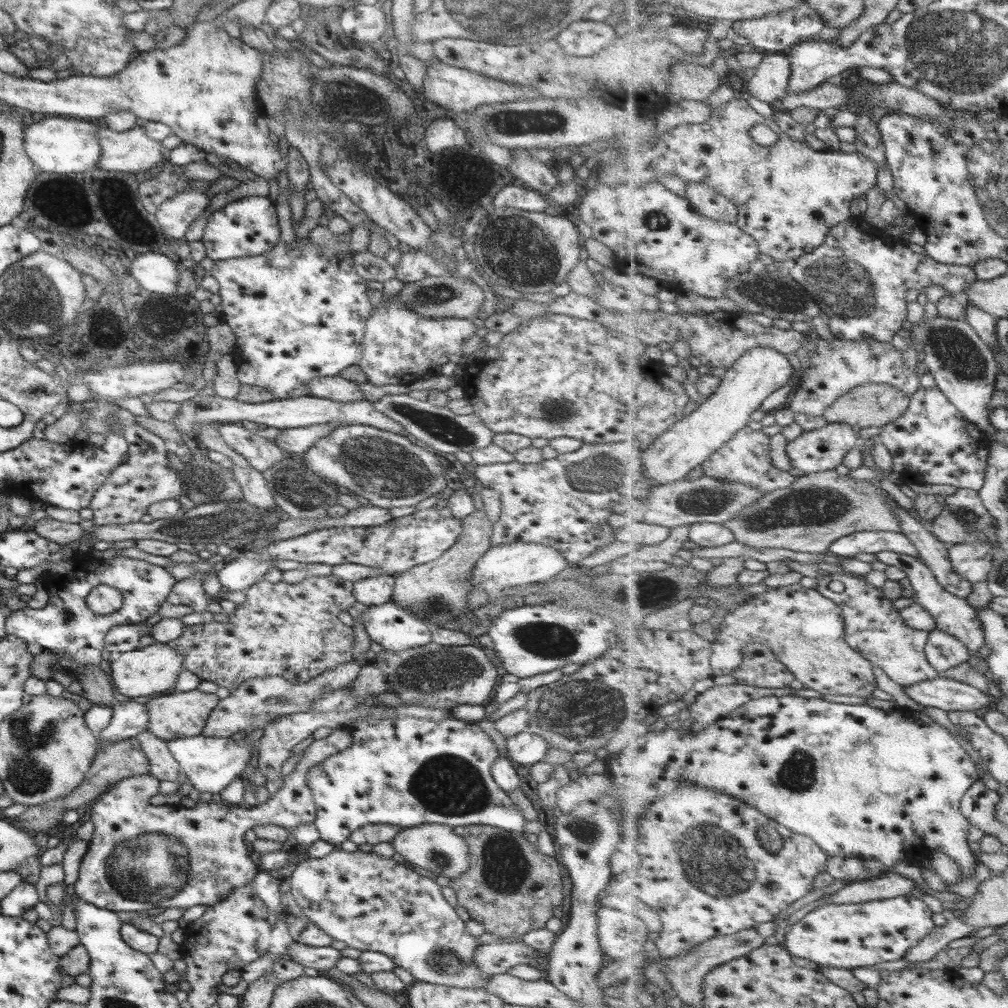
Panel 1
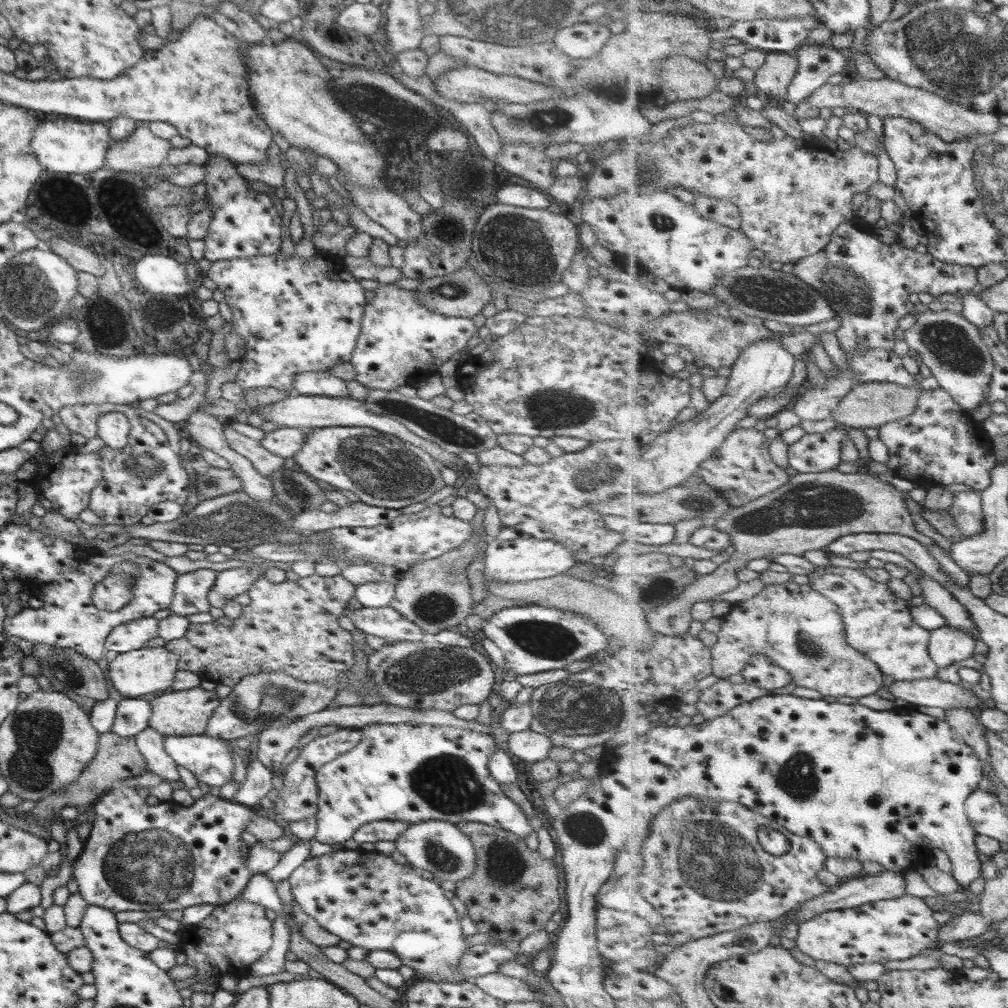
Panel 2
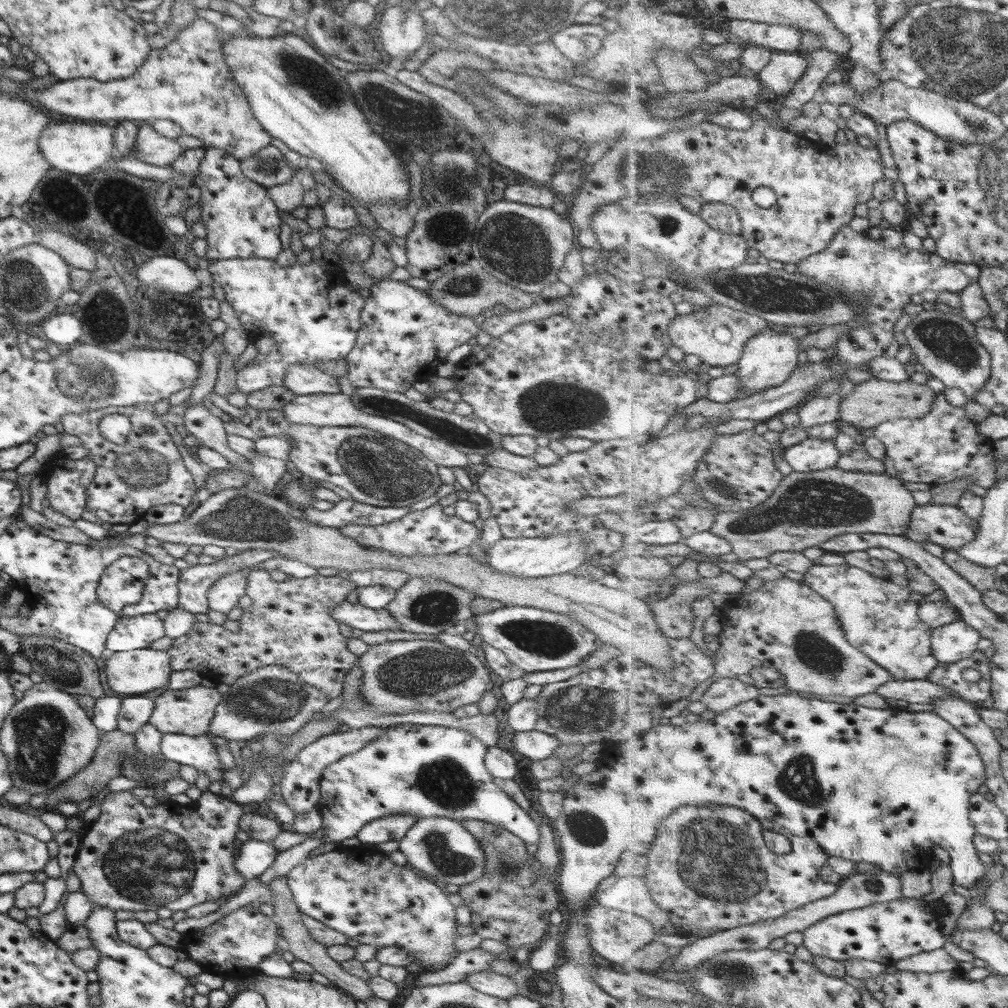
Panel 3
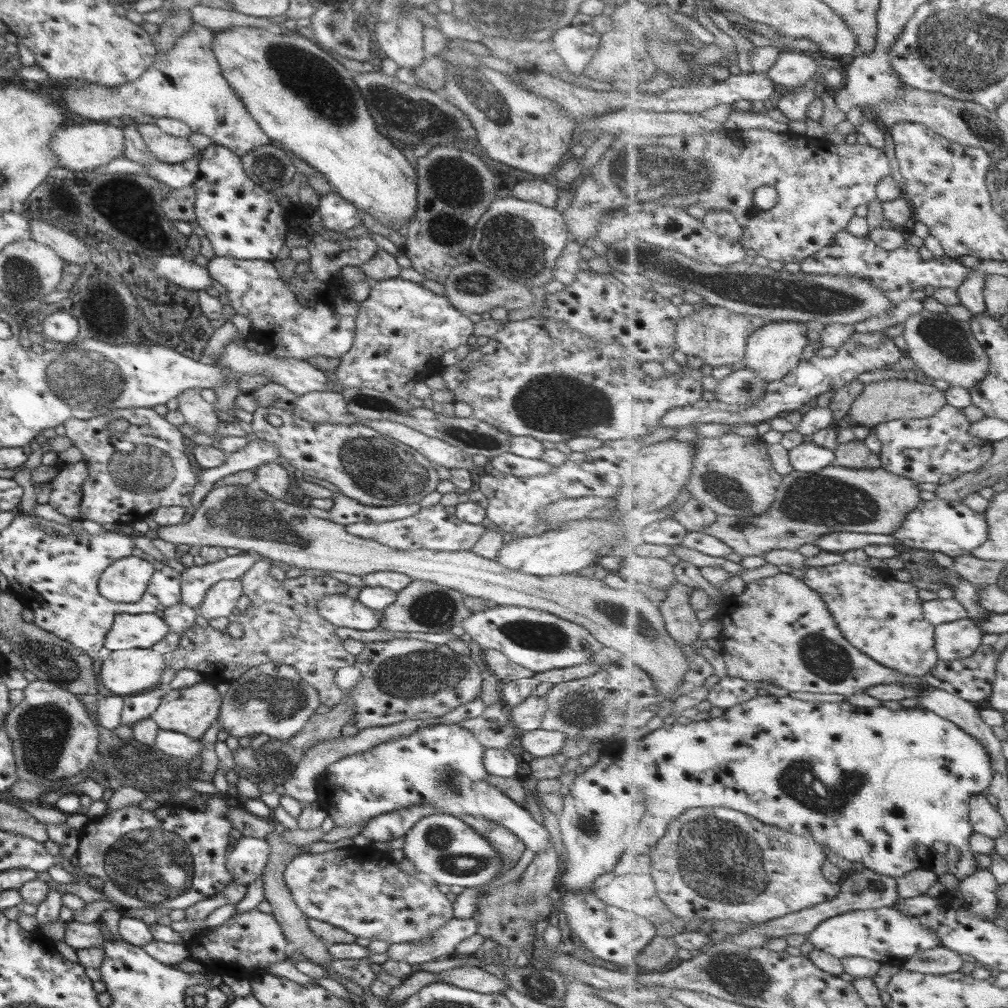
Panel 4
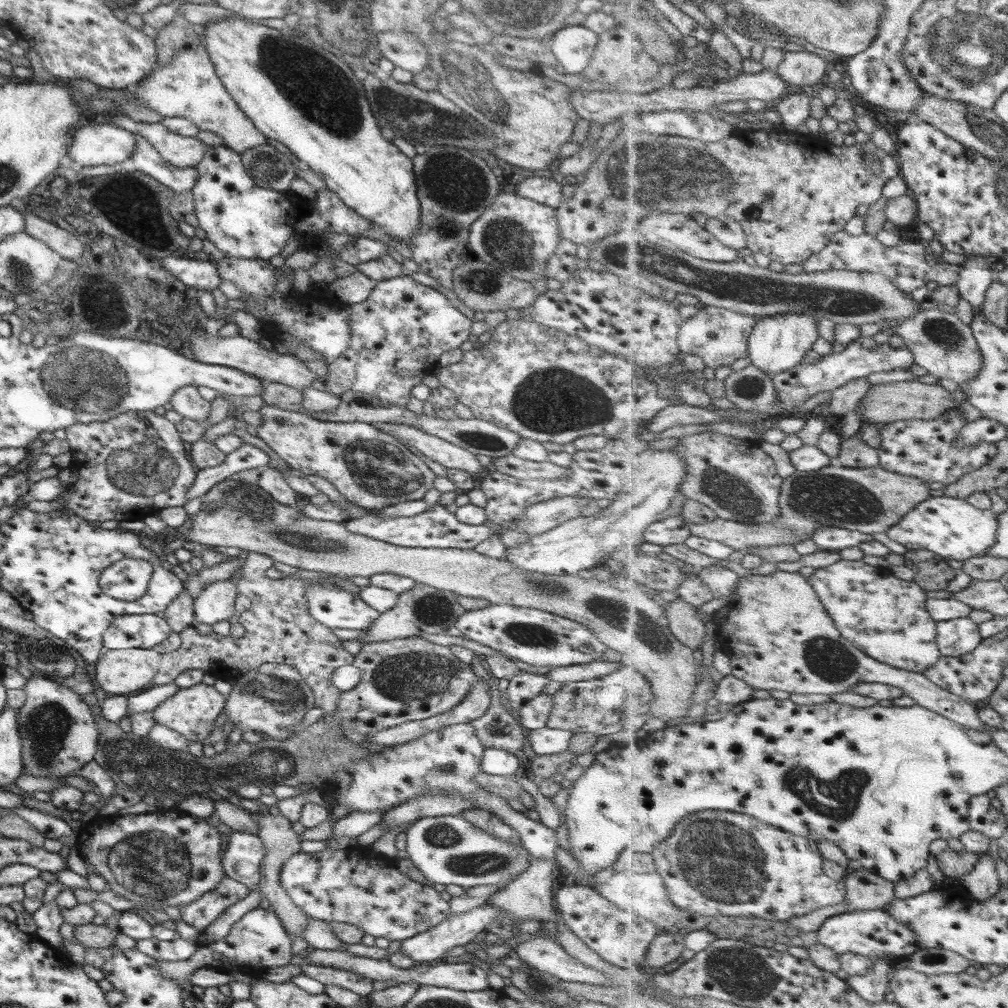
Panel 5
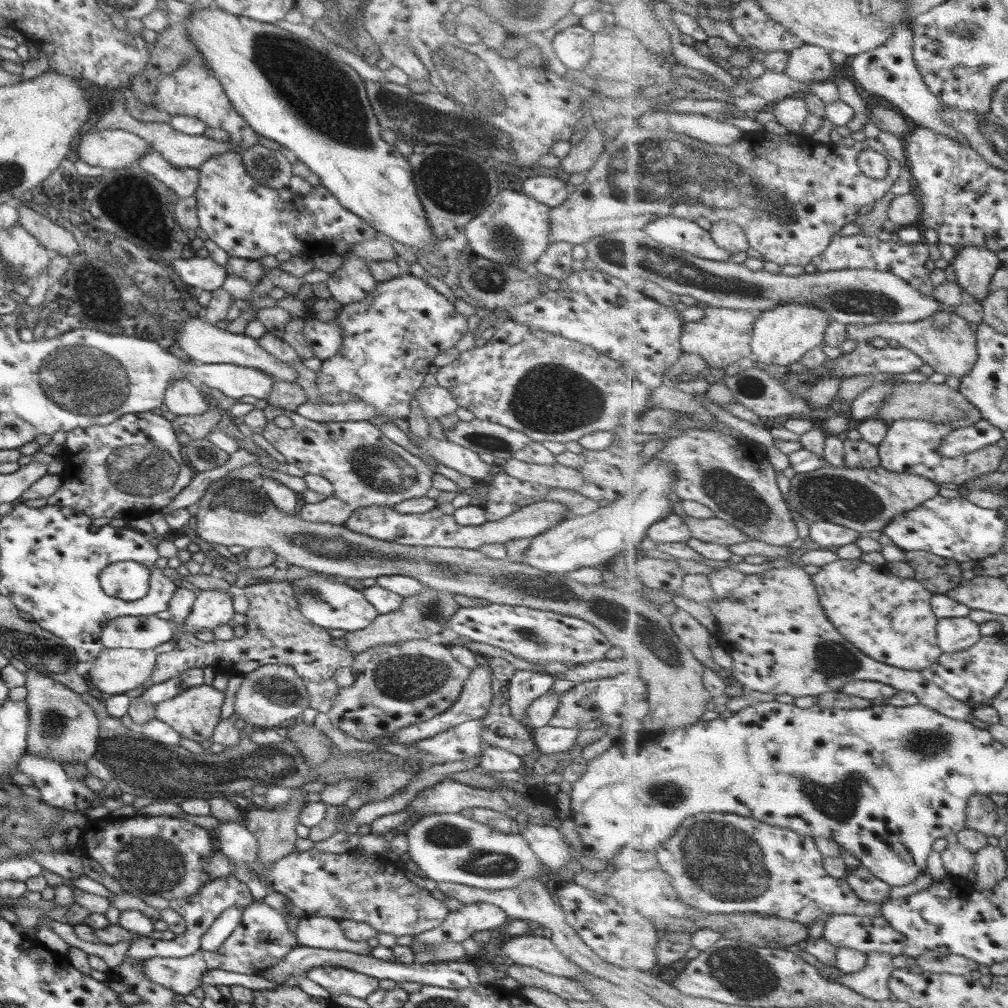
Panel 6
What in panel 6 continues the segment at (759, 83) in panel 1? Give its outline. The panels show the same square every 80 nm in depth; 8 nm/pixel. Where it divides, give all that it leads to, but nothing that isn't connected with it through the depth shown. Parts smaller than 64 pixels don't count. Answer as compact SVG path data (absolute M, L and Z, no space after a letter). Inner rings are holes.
M804 44L790 52L785 73L798 81L824 81L841 71L831 60L830 50L812 44Z

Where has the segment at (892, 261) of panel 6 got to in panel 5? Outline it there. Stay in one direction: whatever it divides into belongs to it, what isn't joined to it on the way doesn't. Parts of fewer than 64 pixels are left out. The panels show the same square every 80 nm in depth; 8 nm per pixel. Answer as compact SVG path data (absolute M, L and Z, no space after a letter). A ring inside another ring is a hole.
M840 231L834 236L831 243L817 255L811 256L804 264L804 272L831 272L849 270L855 272L879 273L893 279L900 289L903 289L909 296L913 290L920 286L925 286L927 282L937 282L939 285L956 285L961 275L961 266L957 264L947 264L939 260L934 266L927 262L925 256L924 242L903 242L895 248L883 246L870 231L864 232L860 236L851 236L847 232Z

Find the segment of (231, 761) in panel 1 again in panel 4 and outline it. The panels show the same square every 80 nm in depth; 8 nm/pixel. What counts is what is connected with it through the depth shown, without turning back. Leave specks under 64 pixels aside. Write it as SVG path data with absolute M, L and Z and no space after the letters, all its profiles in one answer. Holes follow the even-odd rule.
M159 730L153 747L167 756L191 762L191 760L196 760L193 757L201 756L200 741L191 740L179 732Z

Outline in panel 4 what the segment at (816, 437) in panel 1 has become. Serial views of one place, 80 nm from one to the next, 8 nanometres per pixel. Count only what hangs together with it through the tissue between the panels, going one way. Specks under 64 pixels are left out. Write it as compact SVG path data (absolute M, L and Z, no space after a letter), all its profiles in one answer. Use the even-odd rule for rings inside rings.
M812 441L790 450L790 461L799 472L819 472L835 463L835 452Z

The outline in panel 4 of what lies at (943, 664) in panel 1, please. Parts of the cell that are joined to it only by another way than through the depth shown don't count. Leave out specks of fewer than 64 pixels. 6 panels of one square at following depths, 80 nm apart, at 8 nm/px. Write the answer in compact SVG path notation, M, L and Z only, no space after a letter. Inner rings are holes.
M969 617L936 626L936 649L940 660L959 660L973 656L983 644L982 628Z

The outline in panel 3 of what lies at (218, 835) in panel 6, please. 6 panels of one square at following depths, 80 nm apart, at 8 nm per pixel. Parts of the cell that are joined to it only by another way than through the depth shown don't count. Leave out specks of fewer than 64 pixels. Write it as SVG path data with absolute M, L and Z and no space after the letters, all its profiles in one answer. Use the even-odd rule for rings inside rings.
M248 839L241 843L233 866L244 880L257 878L274 861L277 851L269 842Z

